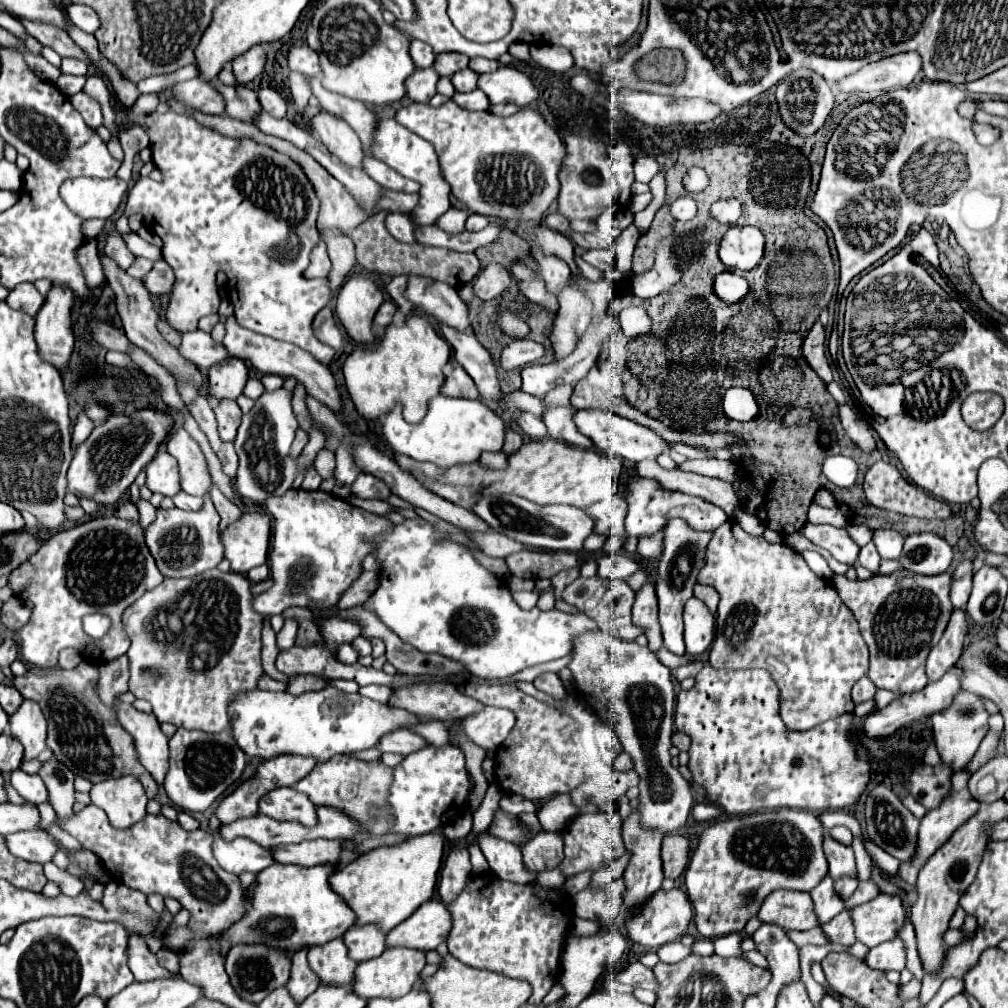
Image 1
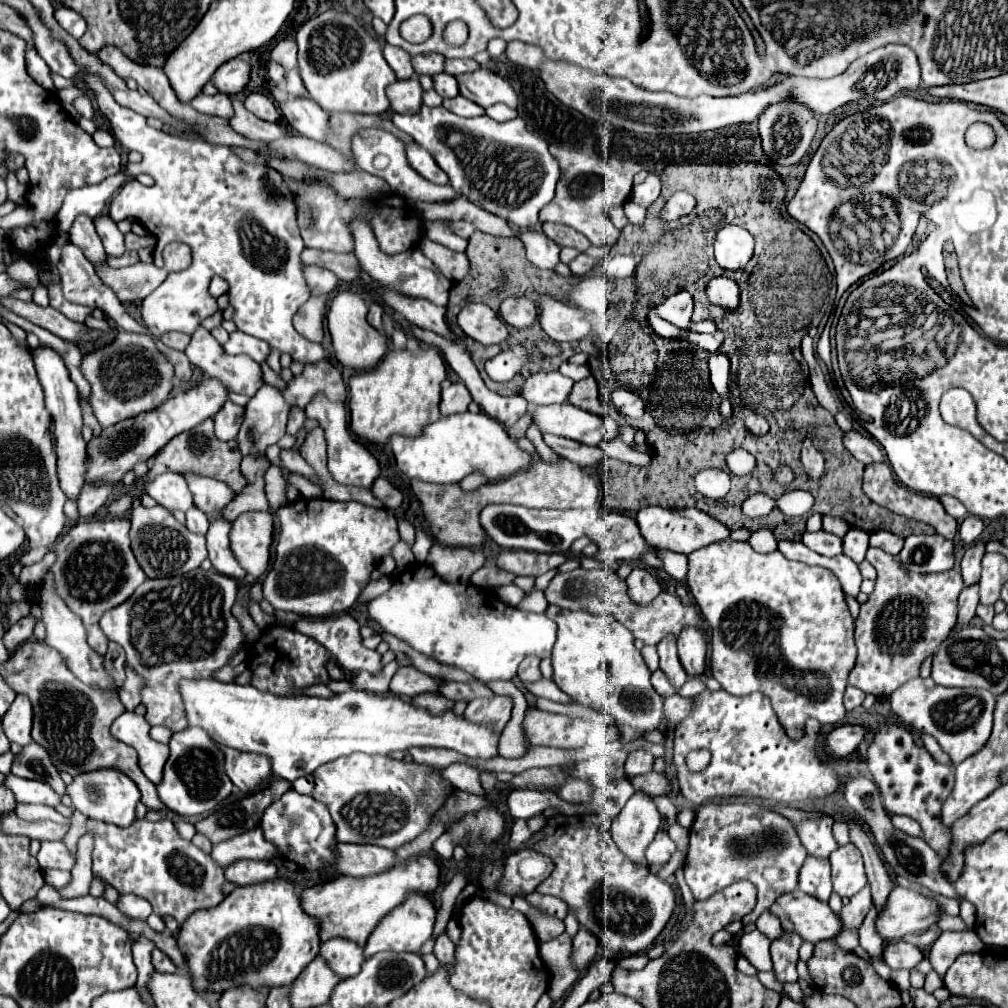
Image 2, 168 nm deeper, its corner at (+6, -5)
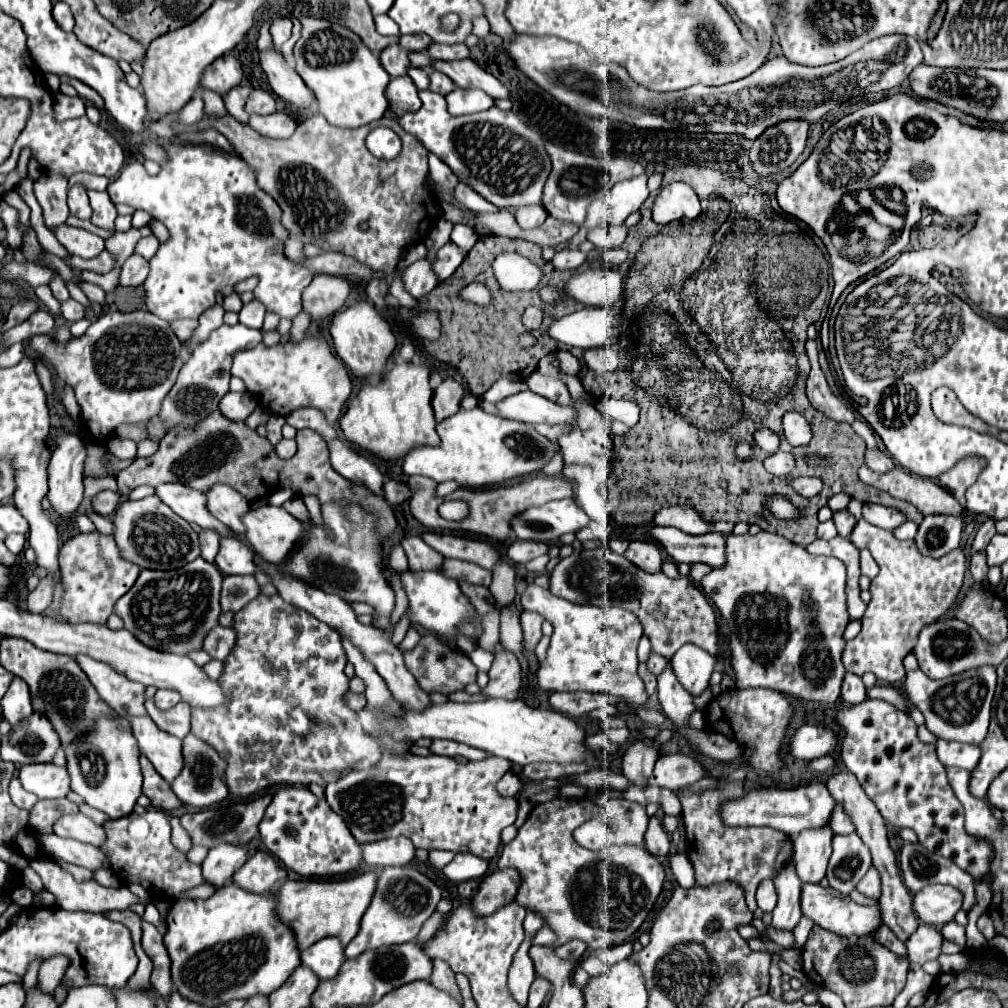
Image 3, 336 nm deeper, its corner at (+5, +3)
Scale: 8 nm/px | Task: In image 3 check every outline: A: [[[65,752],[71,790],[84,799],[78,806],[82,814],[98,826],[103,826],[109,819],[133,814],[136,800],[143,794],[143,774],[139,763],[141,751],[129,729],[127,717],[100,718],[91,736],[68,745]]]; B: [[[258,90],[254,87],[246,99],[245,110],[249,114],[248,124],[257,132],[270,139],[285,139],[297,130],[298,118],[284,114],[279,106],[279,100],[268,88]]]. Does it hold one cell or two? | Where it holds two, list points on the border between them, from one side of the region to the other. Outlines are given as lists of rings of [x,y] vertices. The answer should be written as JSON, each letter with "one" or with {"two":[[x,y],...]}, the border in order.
{"A":{"two":[[84,803],[103,811],[109,818]]},"B":{"two":[[278,108],[271,113],[251,113],[249,115]]}}

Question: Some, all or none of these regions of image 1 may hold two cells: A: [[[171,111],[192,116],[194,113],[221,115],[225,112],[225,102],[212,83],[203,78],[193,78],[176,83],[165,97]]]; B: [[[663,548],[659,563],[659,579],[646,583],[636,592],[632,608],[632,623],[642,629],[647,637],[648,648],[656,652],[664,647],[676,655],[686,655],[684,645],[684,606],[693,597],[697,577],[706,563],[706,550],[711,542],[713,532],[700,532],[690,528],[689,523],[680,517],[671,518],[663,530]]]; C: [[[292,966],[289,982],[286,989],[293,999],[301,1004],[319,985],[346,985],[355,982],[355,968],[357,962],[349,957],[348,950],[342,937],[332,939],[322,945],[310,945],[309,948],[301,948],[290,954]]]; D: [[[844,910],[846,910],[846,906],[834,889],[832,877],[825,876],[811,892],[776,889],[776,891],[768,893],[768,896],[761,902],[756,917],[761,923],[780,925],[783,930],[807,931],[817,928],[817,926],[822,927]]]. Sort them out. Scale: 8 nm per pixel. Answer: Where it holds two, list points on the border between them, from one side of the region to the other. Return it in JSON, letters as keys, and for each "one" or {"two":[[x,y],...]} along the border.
{"A":"one","B":{"two":[[653,582],[657,614],[662,646]]},"C":{"two":[[308,948],[306,950],[308,966],[320,978],[322,983]]},"D":{"two":[[810,892],[812,910],[815,913],[818,925]]}}

